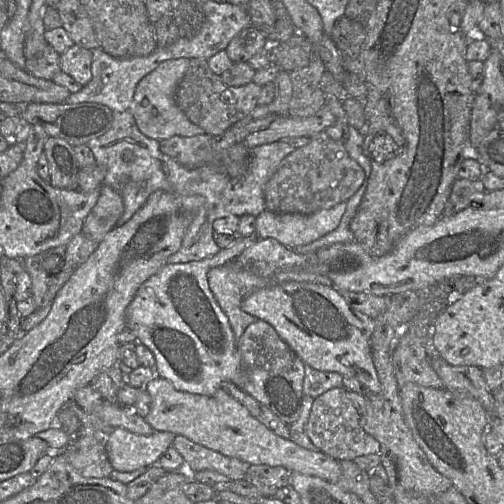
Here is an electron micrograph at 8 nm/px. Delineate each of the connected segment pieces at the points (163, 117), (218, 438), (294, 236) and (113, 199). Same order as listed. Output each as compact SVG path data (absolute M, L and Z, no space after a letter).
M187 58L163 61L138 83L131 104L131 113L137 128L147 138L161 142L172 137L192 137L204 134L199 126L186 117L175 100L177 87L190 63L191 60Z
M157 376L143 388L151 397L151 408L145 420L155 431L184 436L206 448L249 464L282 466L290 472L319 477L333 484L341 476L338 460L276 435L222 388L211 396L192 394L176 390L168 380Z
M346 204L309 216L275 214L264 210L256 217L256 239L274 239L287 248L308 245L340 224Z
M107 185L99 188L99 197L84 220L81 232L89 239L100 243L115 226L124 211L123 199Z

